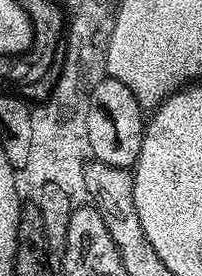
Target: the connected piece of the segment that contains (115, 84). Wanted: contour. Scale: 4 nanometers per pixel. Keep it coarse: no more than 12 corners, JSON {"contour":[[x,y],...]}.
{"contour":[[105,75],[88,103],[89,156],[133,170],[144,110]]}

